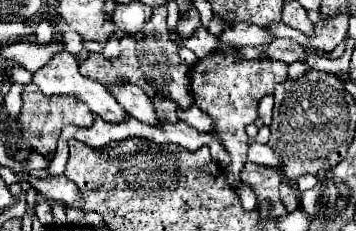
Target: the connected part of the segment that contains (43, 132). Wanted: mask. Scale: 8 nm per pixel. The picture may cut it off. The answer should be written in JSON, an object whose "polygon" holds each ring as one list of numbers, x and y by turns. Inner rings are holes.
{"polygon":[[26,84,24,92,22,92,22,100,24,100,24,108,22,108,22,138,28,142,28,146,38,152,38,154,48,154,56,150,56,142,60,138,60,132,64,126,68,124,76,124,76,126,92,126,94,124,94,114,88,110,86,104,82,104,78,98,66,96,66,94,54,94,54,96,46,96,40,92,40,88,36,88,34,84]]}

